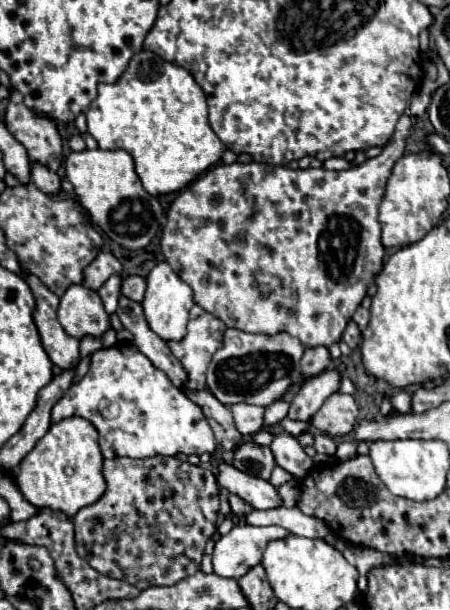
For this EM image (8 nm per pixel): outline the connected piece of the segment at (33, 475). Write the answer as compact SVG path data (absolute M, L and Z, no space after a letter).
M80 416L64 418L52 424L46 436L20 462L16 484L30 504L74 516L80 508L94 504L104 494L106 480L102 476L102 462L104 456L98 446L96 428Z

